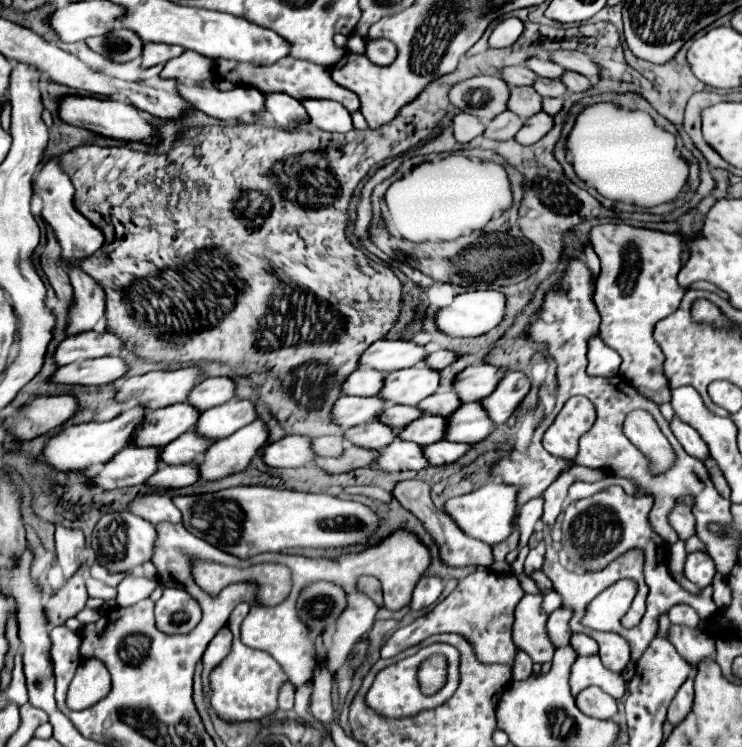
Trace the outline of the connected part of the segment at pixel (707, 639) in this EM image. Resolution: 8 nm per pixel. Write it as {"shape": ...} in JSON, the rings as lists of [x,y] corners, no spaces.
{"shape":[[[671,626],[669,642],[693,668],[699,668],[703,660],[715,656],[715,640],[699,628],[693,630],[685,626]]]}

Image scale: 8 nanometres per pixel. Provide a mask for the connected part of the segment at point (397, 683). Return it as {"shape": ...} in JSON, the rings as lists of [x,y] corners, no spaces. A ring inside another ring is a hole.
{"shape":[[[434,643],[421,648],[417,653],[397,662],[397,664],[391,664],[391,666],[387,666],[385,670],[381,670],[381,672],[375,676],[375,682],[373,682],[373,686],[369,688],[365,700],[367,700],[367,706],[373,708],[379,716],[385,716],[385,718],[407,718],[407,716],[415,716],[415,714],[419,714],[419,712],[423,712],[423,710],[431,710],[431,708],[443,704],[443,702],[446,702],[453,696],[453,692],[455,692],[457,686],[459,686],[459,652],[449,644]],[[434,653],[443,654],[448,660],[447,686],[445,686],[441,692],[437,692],[432,696],[425,696],[425,694],[419,690],[417,668],[419,668],[419,664],[421,664],[423,660]]]}

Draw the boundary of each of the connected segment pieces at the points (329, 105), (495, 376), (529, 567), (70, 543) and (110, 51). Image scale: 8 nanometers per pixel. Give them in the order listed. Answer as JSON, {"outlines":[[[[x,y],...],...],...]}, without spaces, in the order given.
{"outlines":[[[[307,98],[307,100],[299,100],[299,102],[307,110],[309,122],[321,130],[349,132],[353,128],[349,112],[341,104],[335,104],[333,100],[311,100],[311,98]]],[[[479,364],[479,366],[467,366],[461,370],[455,380],[453,388],[459,392],[459,400],[481,400],[493,392],[497,386],[501,374],[495,366],[489,364]]],[[[529,550],[529,556],[525,560],[525,574],[531,576],[531,572],[541,566],[543,566],[543,554],[539,550]]],[[[55,528],[55,548],[63,574],[73,576],[85,564],[85,536],[79,530]]],[[[117,28],[107,36],[87,38],[85,42],[93,52],[105,54],[113,62],[129,62],[133,58],[139,58],[143,52],[143,42],[139,36],[135,36],[135,32],[127,28]]]]}

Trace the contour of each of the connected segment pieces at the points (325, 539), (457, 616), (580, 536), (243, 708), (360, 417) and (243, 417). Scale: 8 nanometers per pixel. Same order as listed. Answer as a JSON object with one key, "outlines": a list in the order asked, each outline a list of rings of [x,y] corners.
{"outlines":[[[[237,486],[227,488],[215,494],[201,494],[201,496],[175,496],[175,506],[183,514],[183,526],[197,538],[215,544],[227,554],[233,554],[241,560],[263,552],[281,552],[281,546],[295,546],[295,548],[343,548],[367,542],[373,532],[379,528],[381,518],[361,502],[355,500],[341,500],[327,494],[307,494],[295,490],[277,490],[265,486]]],[[[474,572],[470,575],[473,576],[468,575],[467,578],[459,580],[457,588],[443,602],[439,602],[429,612],[429,616],[421,616],[413,624],[399,628],[381,648],[381,658],[393,658],[399,650],[415,646],[433,634],[455,632],[475,642],[475,654],[479,660],[513,664],[513,658],[515,658],[515,644],[511,638],[513,610],[525,592],[519,586],[519,580],[515,574],[499,576],[491,572],[485,572],[485,574]]],[[[609,486],[607,490],[601,490],[591,498],[583,498],[583,500],[569,504],[565,510],[563,522],[561,522],[561,532],[563,532],[563,538],[561,538],[563,548],[561,550],[565,550],[569,564],[577,570],[591,572],[591,570],[605,568],[611,560],[623,556],[623,552],[629,552],[633,548],[639,548],[643,552],[643,556],[645,556],[643,574],[645,574],[645,582],[649,586],[647,610],[635,628],[621,628],[619,630],[619,634],[627,642],[631,642],[629,646],[631,646],[633,662],[639,660],[639,656],[643,656],[643,652],[647,650],[651,640],[657,636],[659,618],[661,618],[661,614],[669,612],[671,606],[687,604],[687,606],[697,610],[699,618],[711,618],[717,612],[717,606],[711,600],[713,586],[707,586],[699,594],[691,594],[691,592],[683,590],[669,576],[669,572],[667,572],[667,544],[651,530],[651,526],[647,522],[647,514],[649,514],[651,506],[653,506],[653,500],[647,496],[633,498],[633,496],[627,496],[621,486]]],[[[241,602],[229,616],[227,628],[233,632],[231,656],[227,656],[227,660],[223,660],[223,664],[219,664],[215,672],[211,672],[211,706],[221,718],[229,722],[259,720],[267,714],[273,714],[277,710],[277,690],[287,680],[279,664],[267,652],[247,648],[239,640],[239,626],[247,616],[247,612],[249,612],[249,604]]],[[[341,396],[331,408],[331,420],[341,428],[351,428],[361,422],[375,420],[377,414],[383,410],[383,400],[377,396],[359,398],[359,396]]],[[[249,400],[227,402],[205,410],[203,416],[199,416],[199,424],[191,432],[207,436],[207,440],[215,442],[219,438],[231,436],[235,430],[251,424],[255,418],[255,406]]]]}

